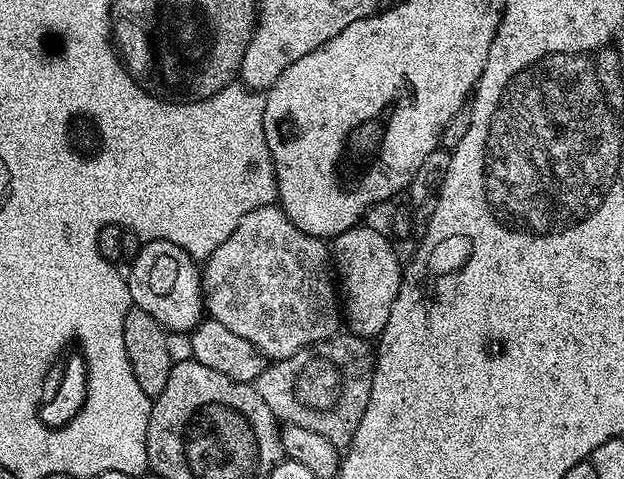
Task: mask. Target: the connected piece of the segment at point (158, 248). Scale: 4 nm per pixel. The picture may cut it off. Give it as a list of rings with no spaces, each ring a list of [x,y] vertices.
[[[148,241],[140,248],[139,254],[133,258],[130,262],[131,270],[126,270],[125,276],[127,278],[127,286],[129,287],[129,295],[131,296],[132,306],[141,311],[149,311],[149,315],[153,315],[153,319],[157,319],[157,323],[161,323],[163,328],[168,331],[174,331],[176,333],[188,333],[199,324],[200,321],[204,320],[205,317],[205,298],[203,296],[203,283],[201,280],[201,269],[200,266],[194,261],[193,258],[187,254],[184,249],[177,247],[173,243],[168,241]]]

